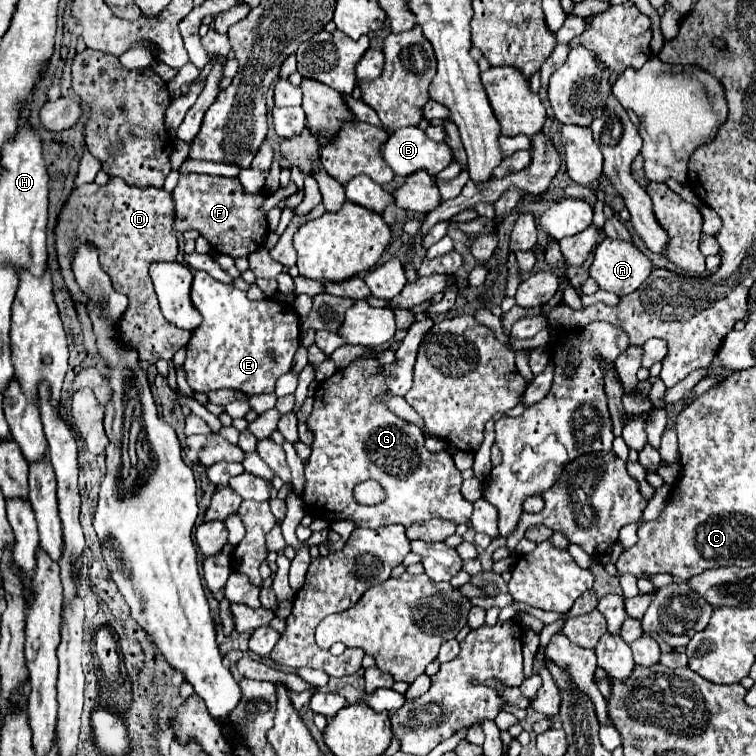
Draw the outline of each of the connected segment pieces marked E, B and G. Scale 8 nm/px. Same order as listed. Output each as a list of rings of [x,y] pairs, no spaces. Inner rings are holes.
[[[196,271],[190,291],[192,305],[200,311],[202,323],[186,345],[184,371],[196,393],[212,389],[234,389],[244,395],[274,393],[278,377],[290,371],[298,349],[298,315],[290,303],[274,299],[250,301],[244,291]]]
[[[404,127],[390,135],[382,147],[388,165],[396,175],[408,177],[420,169],[438,175],[452,161],[452,151],[444,143],[434,143],[418,127]]]
[[[358,357],[354,363],[338,369],[330,379],[322,381],[314,395],[314,409],[308,419],[308,429],[314,433],[312,455],[306,465],[306,489],[304,489],[304,505],[310,515],[322,515],[328,521],[334,519],[350,519],[356,521],[358,527],[378,529],[382,525],[400,523],[412,525],[414,521],[442,519],[452,523],[466,523],[472,513],[472,503],[468,503],[462,493],[462,477],[454,467],[452,455],[448,451],[432,453],[424,447],[424,433],[414,423],[408,423],[396,417],[388,405],[384,403],[384,395],[388,395],[388,387],[384,383],[382,365],[374,357]],[[366,479],[378,481],[386,489],[386,501],[368,507],[360,505],[354,499],[354,487]]]

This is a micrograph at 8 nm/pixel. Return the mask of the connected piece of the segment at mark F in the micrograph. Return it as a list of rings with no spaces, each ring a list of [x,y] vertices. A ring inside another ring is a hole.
[[[186,173],[180,175],[176,189],[172,191],[176,203],[176,219],[174,231],[196,229],[202,237],[206,237],[216,253],[224,253],[230,257],[248,257],[264,245],[268,233],[268,221],[262,213],[262,241],[260,241],[260,207],[266,199],[266,193],[246,193],[238,177],[216,177],[216,175]]]

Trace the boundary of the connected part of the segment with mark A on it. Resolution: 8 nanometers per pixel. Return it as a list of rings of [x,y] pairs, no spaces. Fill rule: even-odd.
[[[604,239],[594,251],[588,275],[600,285],[600,289],[622,297],[636,291],[650,271],[650,259],[640,253],[634,243]]]

